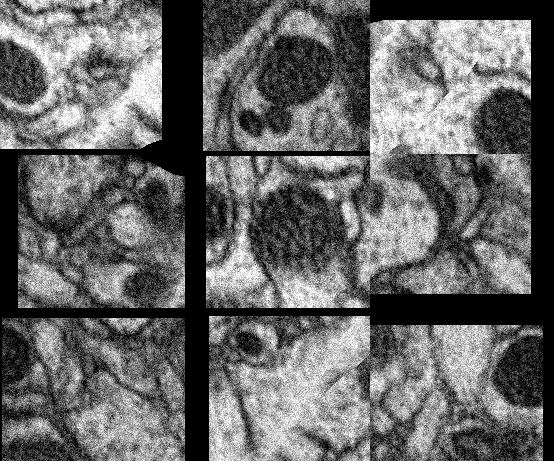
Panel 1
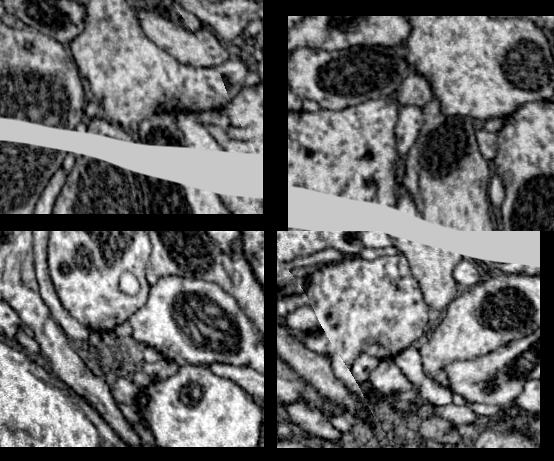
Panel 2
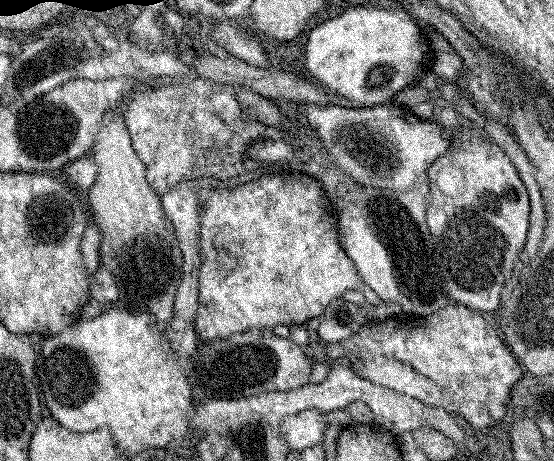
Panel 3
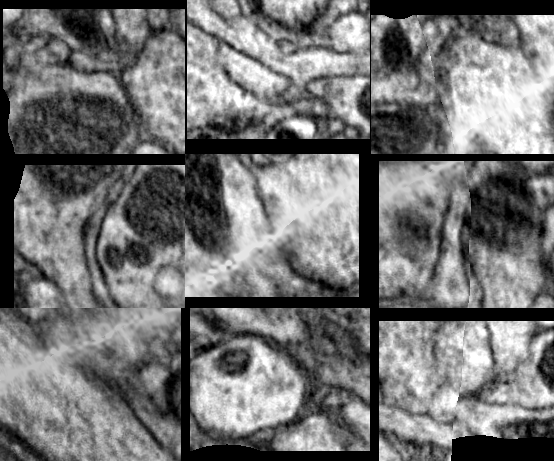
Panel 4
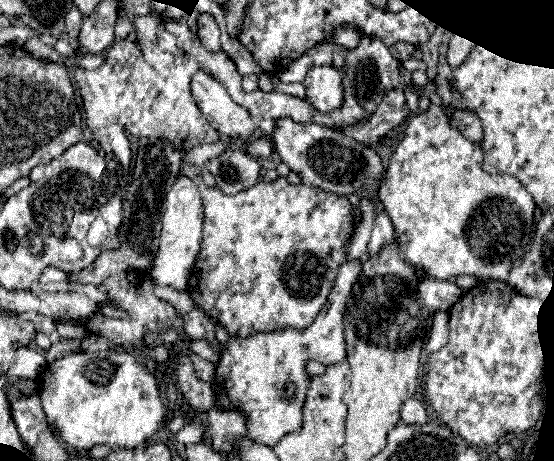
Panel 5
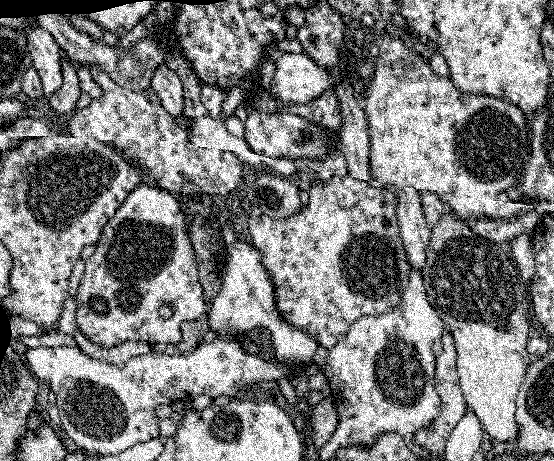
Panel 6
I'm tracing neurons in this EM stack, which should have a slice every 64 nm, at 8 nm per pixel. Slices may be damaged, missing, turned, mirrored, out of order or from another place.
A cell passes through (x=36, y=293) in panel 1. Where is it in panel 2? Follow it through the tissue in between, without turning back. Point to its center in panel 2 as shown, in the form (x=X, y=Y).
(x=187, y=48)

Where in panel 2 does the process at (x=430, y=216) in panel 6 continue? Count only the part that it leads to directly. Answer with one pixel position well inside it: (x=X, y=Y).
(x=415, y=91)

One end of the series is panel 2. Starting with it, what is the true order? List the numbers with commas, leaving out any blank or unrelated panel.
2, 3, 4, 5, 1, 6

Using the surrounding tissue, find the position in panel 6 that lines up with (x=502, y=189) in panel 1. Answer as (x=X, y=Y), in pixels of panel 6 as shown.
(x=359, y=409)

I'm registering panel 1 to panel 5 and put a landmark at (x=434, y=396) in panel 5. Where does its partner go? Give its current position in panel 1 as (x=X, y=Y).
(x=365, y=285)

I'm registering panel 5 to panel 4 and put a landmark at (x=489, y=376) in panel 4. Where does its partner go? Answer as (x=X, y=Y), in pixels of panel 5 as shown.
(x=337, y=454)

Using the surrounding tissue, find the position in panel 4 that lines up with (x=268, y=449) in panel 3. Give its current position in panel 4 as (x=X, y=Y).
(x=382, y=49)

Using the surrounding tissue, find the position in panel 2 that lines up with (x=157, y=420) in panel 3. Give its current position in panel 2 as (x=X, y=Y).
(x=437, y=26)

